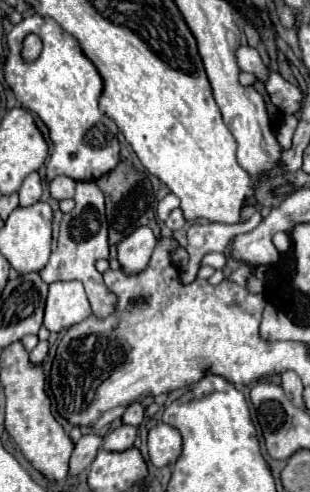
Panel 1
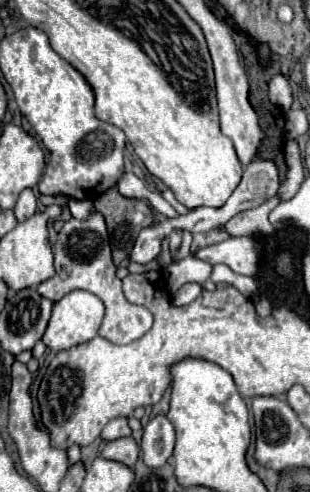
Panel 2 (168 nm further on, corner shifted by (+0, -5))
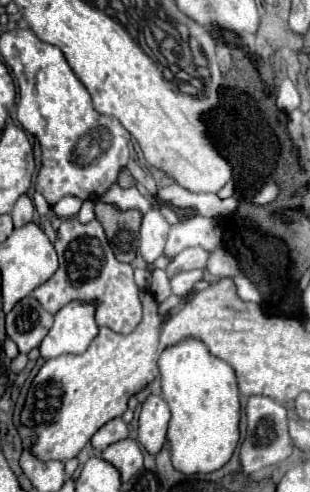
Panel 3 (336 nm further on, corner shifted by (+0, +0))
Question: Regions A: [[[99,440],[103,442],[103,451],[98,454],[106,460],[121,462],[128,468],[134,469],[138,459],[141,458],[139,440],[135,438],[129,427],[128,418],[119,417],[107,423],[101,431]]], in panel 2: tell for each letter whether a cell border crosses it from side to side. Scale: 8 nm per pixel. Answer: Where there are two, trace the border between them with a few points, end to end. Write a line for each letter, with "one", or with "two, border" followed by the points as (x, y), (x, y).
A: two, border (133, 436), (119, 437), (103, 443)

